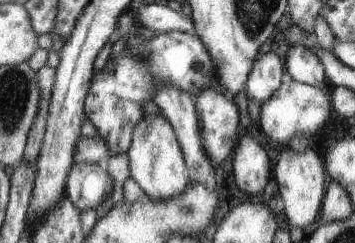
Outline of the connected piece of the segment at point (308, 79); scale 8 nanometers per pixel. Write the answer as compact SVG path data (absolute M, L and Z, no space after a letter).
M300 44L288 47L284 57L286 78L309 86L325 81L322 62L313 54L310 48Z

